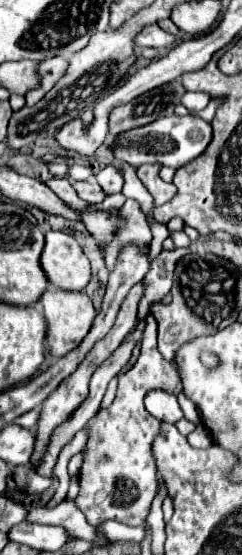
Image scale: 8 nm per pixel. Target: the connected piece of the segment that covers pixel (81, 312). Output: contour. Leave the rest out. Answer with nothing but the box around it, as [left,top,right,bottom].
[40,289,96,357]

